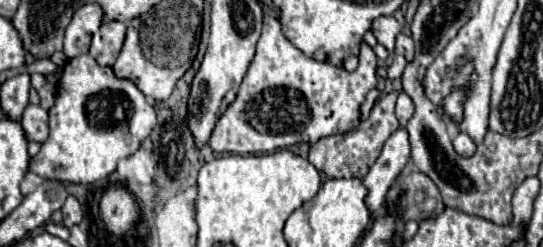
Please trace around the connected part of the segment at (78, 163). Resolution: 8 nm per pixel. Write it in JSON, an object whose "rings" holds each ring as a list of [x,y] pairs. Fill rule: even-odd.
{"rings":[[[80,55],[66,63],[56,95],[56,103],[50,109],[50,135],[42,143],[38,155],[34,155],[30,161],[30,169],[44,179],[58,179],[68,183],[94,183],[106,179],[122,157],[138,151],[140,141],[146,139],[156,125],[154,107],[146,101],[142,91],[130,79],[116,77],[112,67],[98,65],[90,55]],[[104,89],[124,93],[132,105],[132,113],[122,123],[92,127],[86,117],[86,101]]]}

